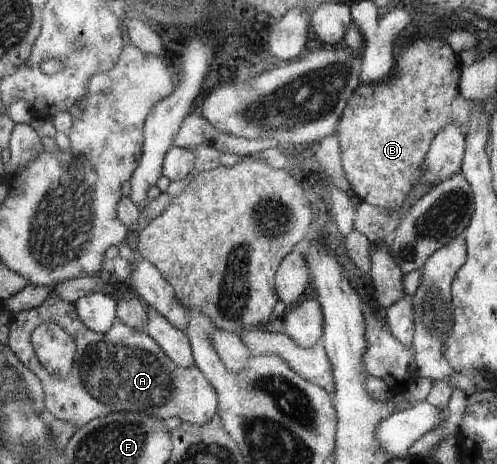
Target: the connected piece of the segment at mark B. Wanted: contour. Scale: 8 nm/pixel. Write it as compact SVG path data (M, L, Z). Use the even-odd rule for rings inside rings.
M416 39L410 45L404 45L394 56L394 79L361 85L354 91L337 129L346 177L362 202L386 211L396 211L412 188L412 183L422 175L424 155L430 150L435 135L444 129L446 123L454 123L464 129L468 127L473 103L462 97L457 88L463 60L443 40Z

